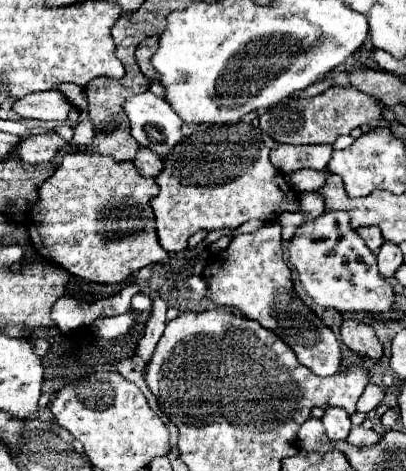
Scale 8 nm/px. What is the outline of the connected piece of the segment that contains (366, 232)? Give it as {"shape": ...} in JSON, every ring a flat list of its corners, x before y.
{"shape":[[361,227,361,229,357,229,357,233,359,233,359,237,365,241,365,245,367,245,373,253,377,253,379,247,383,245,383,241,385,241,379,227]]}

